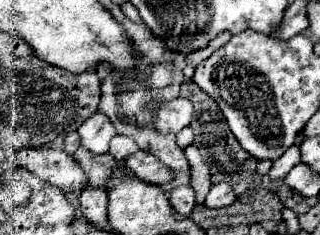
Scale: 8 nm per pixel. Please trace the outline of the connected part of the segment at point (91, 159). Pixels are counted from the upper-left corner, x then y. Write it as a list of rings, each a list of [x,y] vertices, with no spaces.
[[[83,145],[77,147],[77,151],[73,153],[73,159],[79,163],[83,173],[91,179],[91,185],[101,187],[101,189],[105,189],[105,185],[111,177],[111,171],[117,165],[117,161],[109,153],[97,155],[93,151],[87,151]]]

